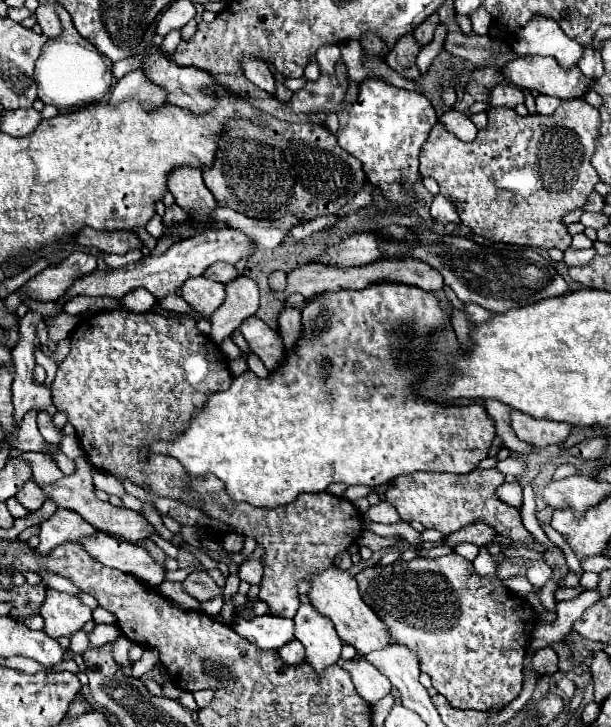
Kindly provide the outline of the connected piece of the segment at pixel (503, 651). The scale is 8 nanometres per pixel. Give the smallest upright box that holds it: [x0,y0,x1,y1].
[356,552,536,710]

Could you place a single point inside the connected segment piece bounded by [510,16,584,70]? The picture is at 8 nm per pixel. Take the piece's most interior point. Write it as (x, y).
(544, 34)

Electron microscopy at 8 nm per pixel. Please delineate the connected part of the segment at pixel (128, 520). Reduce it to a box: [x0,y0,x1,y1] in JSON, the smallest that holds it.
[40,456,156,542]

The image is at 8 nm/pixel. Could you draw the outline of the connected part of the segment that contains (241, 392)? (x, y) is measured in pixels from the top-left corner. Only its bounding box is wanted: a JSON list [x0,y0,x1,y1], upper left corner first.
[150,284,494,508]

